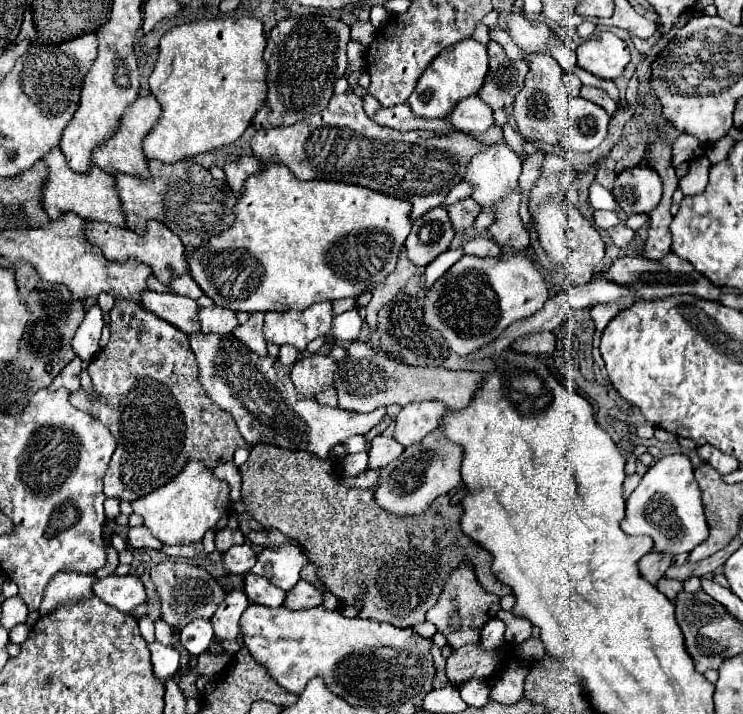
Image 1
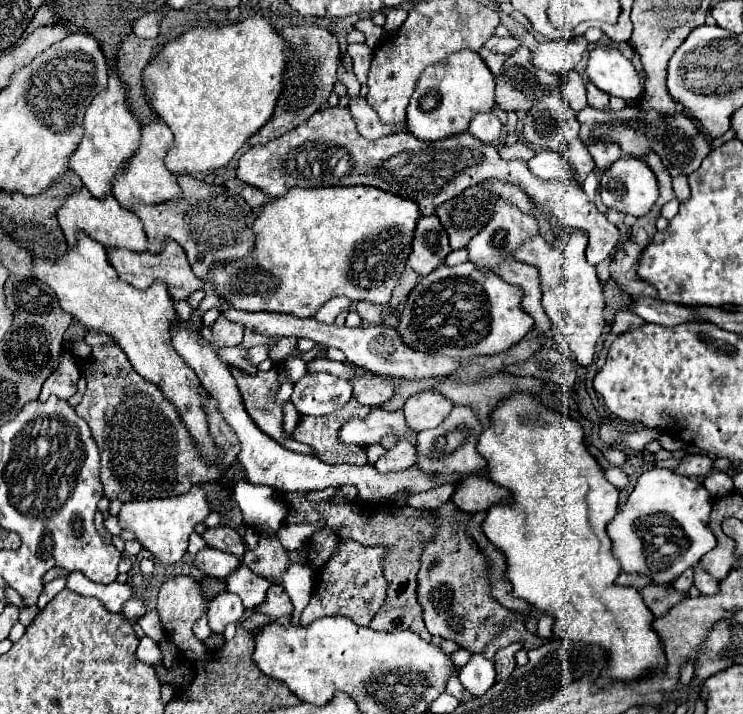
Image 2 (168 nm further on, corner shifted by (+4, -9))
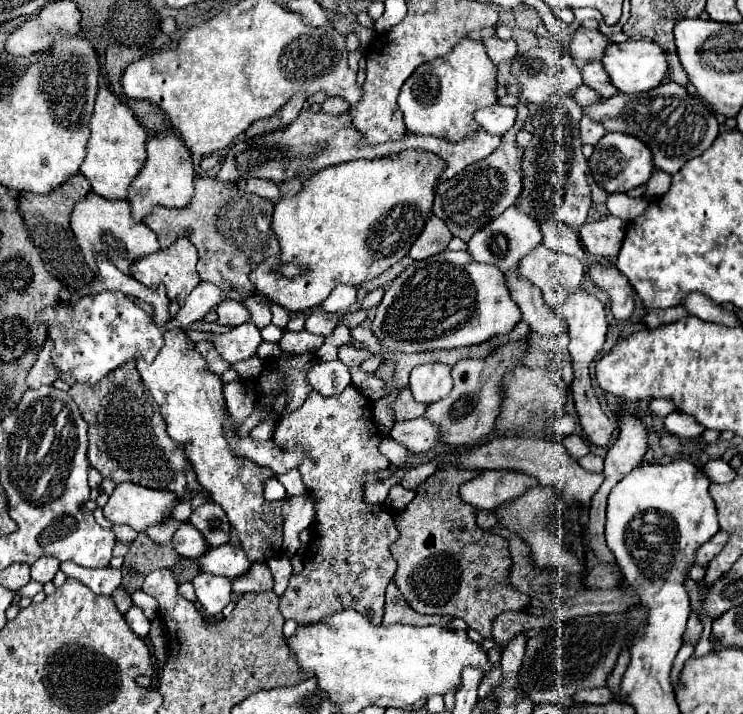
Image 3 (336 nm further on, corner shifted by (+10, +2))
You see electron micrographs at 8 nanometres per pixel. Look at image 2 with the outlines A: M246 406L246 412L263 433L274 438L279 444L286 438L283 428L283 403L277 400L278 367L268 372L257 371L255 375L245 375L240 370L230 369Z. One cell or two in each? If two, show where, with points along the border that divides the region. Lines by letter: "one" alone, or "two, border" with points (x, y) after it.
A: one

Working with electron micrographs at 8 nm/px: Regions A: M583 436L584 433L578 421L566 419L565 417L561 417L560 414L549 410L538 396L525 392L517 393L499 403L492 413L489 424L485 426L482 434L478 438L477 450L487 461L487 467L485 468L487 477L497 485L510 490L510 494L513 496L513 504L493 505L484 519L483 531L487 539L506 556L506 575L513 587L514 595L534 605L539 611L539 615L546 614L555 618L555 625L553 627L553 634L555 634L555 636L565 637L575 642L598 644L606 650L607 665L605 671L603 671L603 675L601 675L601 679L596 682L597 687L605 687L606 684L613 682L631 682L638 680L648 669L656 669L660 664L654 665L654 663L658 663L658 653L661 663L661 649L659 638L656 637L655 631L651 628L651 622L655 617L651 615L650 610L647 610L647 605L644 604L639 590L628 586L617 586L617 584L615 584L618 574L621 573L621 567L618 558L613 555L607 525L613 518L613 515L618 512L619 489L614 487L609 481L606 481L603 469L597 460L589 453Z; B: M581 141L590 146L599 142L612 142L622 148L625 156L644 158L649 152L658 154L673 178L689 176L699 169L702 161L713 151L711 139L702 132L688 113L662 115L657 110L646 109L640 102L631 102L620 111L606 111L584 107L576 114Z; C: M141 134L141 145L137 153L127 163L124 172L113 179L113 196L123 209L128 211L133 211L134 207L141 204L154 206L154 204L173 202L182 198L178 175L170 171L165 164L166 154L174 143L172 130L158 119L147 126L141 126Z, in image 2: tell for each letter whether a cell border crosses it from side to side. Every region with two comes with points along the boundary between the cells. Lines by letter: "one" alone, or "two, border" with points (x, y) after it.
A: one
B: one
C: one

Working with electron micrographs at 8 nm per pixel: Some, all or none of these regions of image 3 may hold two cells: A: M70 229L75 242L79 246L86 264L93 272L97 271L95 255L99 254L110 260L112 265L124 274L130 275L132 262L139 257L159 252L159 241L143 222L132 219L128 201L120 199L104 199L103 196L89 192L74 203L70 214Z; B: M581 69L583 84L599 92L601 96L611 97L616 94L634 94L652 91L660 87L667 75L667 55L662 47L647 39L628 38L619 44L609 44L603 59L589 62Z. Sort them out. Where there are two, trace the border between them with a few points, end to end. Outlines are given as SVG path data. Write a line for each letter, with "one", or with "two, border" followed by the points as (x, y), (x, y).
A: one
B: two, border (599, 61), (607, 73), (611, 84), (619, 92)

